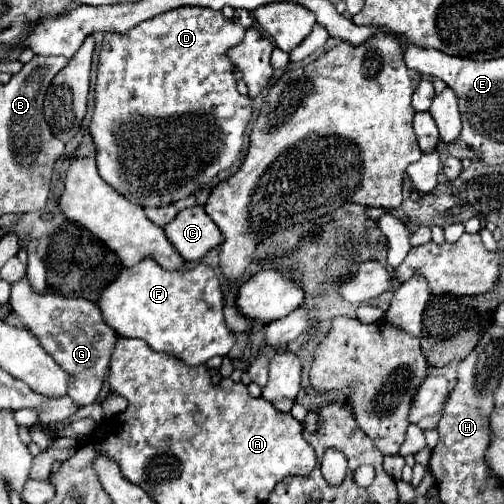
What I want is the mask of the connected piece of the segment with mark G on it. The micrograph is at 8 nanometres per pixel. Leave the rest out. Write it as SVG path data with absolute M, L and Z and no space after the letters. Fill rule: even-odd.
M26 275L12 285L10 305L24 323L24 327L34 333L40 345L56 359L56 363L66 373L70 373L68 395L80 407L94 403L106 381L110 369L110 355L118 341L118 335L112 331L112 327L104 323L100 309L92 301L82 297L64 297L52 291L36 293Z

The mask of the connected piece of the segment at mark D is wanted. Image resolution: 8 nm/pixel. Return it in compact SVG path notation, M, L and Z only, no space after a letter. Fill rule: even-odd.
M180 7L172 9L168 13L156 15L150 21L142 21L128 33L106 33L100 59L98 59L98 77L96 77L96 109L92 115L90 123L90 135L96 145L96 163L98 163L98 173L100 177L112 185L120 195L124 195L128 201L142 205L142 207L160 207L160 205L170 205L176 203L196 191L200 191L204 185L208 185L220 171L228 169L242 153L244 147L244 133L248 127L248 121L252 117L252 99L244 97L236 89L236 79L234 79L234 69L236 65L230 63L228 59L228 49L238 45L240 39L244 37L244 27L226 21L220 11L210 11L204 7Z

